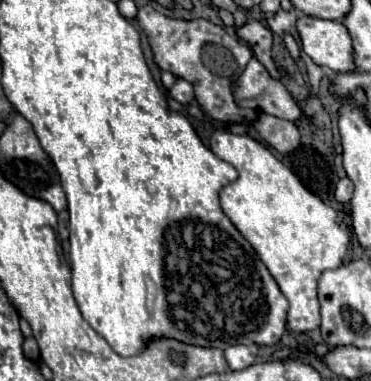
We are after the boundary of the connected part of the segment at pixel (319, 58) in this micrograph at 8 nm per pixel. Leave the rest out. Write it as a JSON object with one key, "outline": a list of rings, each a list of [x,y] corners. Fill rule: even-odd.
{"outline":[[[301,16],[297,20],[303,52],[321,68],[333,72],[355,70],[351,56],[351,38],[339,20],[323,20],[315,16]]]}

